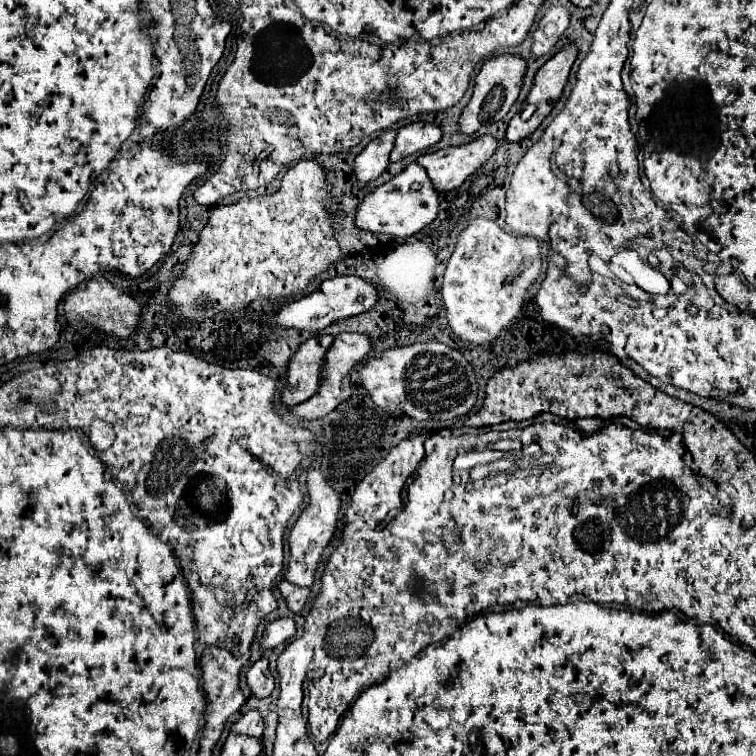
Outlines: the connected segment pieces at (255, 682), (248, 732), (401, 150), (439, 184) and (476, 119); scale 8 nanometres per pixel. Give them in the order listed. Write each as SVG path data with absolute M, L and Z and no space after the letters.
M267 658L257 660L249 668L249 672L247 672L247 686L251 688L251 692L253 692L255 698L267 698L273 692L275 678L273 678L273 672L269 670Z
M251 710L251 712L247 712L239 722L235 722L235 724L231 726L231 732L233 732L233 734L245 734L245 736L261 738L263 728L265 728L265 726L263 726L261 714L255 712L255 710Z
M413 122L403 128L399 128L395 146L391 150L391 162L397 162L413 152L419 152L423 148L429 148L441 140L441 130L435 124L425 122Z
M481 136L463 146L423 154L417 158L417 164L425 168L437 192L447 192L459 188L469 174L493 156L495 148L497 140L493 136Z
M503 54L503 56L495 56L495 58L487 60L481 66L479 74L475 76L473 96L471 96L469 104L465 106L465 110L461 112L459 132L461 134L475 134L481 126L499 122L509 112L509 108L513 106L513 102L519 96L519 88L521 88L521 80L523 80L525 68L527 68L527 62L523 58L519 58L519 56Z

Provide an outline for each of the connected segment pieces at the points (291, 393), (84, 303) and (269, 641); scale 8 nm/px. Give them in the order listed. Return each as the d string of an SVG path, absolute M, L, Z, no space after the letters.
M313 336L305 340L287 364L287 386L281 392L281 404L293 408L319 388L319 376L333 336Z
M93 276L85 282L85 286L75 288L65 298L65 314L69 322L85 320L97 328L101 328L107 334L115 334L119 338L131 338L133 332L139 328L141 322L141 306L125 292L117 290L111 282L107 282L103 276Z
M279 618L273 620L271 624L267 624L263 636L261 636L261 648L263 650L271 650L279 644L283 644L285 640L289 640L295 634L295 622L293 618Z

